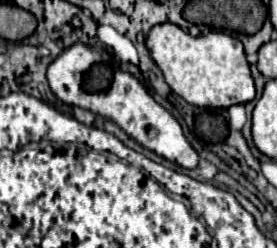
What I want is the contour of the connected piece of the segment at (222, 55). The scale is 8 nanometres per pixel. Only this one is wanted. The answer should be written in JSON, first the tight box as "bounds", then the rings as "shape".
{"bounds":[146,24,256,110],"shape":[[[160,24],[150,30],[146,44],[154,62],[164,72],[168,86],[192,106],[216,110],[246,104],[256,98],[256,86],[246,62],[244,46],[224,32],[208,32],[206,36],[192,38],[174,24]]]}

